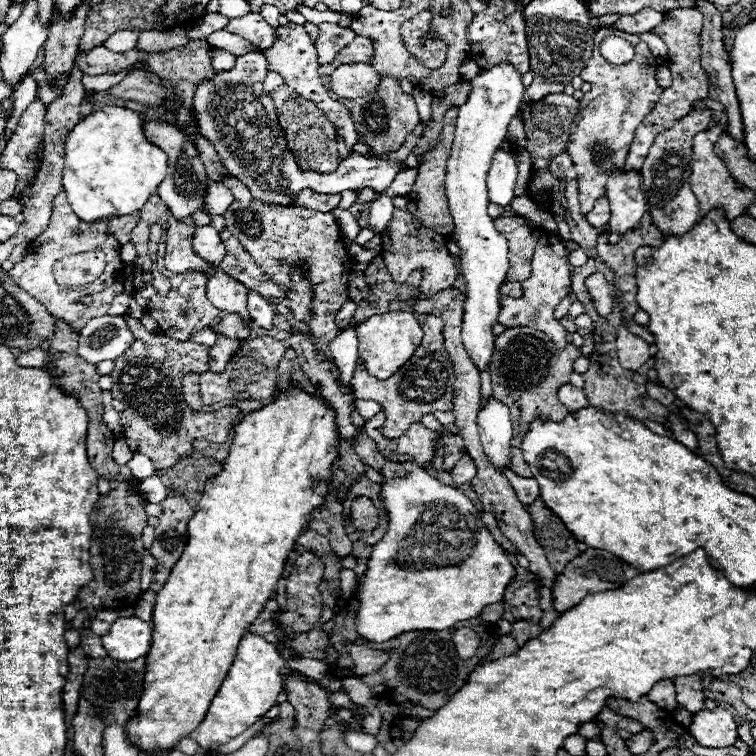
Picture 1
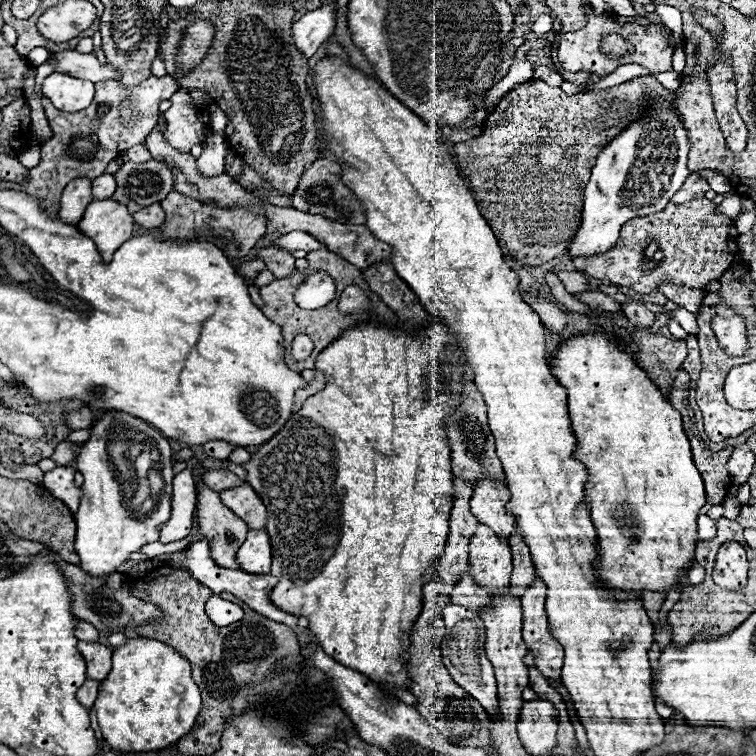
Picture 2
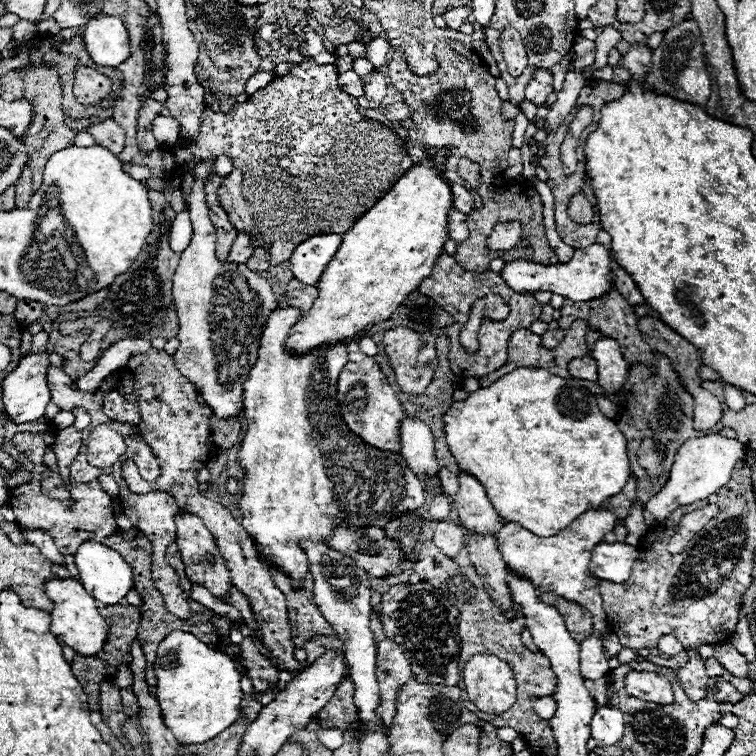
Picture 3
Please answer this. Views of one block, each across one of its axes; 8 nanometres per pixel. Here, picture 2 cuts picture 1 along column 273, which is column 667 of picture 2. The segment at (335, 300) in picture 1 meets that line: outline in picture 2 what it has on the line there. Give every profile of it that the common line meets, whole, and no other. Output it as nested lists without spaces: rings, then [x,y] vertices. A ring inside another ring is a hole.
[[[694,200],[690,204],[670,202],[662,212],[628,220],[620,238],[608,252],[572,258],[574,266],[598,280],[632,288],[638,294],[650,294],[660,282],[704,288],[710,280],[718,280],[736,258],[734,220],[718,212],[712,200]]]

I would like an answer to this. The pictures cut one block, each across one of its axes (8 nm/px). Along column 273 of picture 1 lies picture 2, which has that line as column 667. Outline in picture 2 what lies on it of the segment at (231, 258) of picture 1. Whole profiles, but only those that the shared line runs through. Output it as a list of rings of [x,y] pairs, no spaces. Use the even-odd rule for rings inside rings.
[[[660,284],[658,290],[670,300],[676,302],[680,308],[686,308],[692,314],[698,314],[698,304],[702,300],[702,290],[678,286],[678,284]]]

